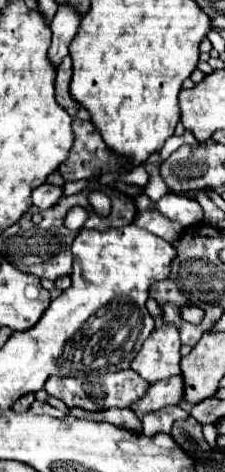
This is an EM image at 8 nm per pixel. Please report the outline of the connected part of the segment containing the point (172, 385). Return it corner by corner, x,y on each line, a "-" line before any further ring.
174,376
174,378
158,380
158,382
150,384
148,392
140,400
130,404
130,410
142,420
144,414
156,412
166,406
174,406
180,400
182,400
182,378

